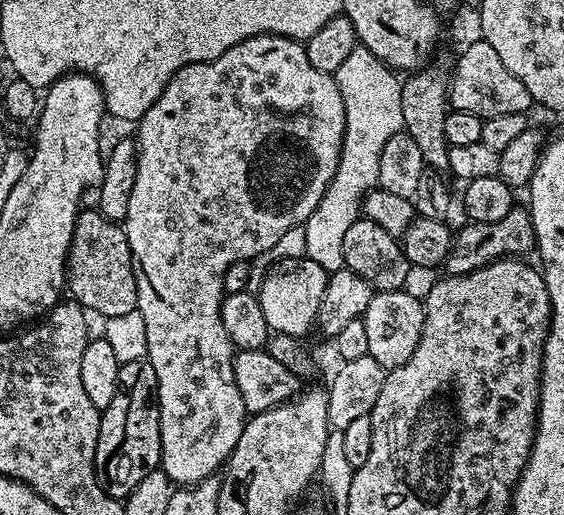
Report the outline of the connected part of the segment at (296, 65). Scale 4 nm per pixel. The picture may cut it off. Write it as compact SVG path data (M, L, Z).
M265 32L262 36L252 36L219 54L219 58L203 64L188 64L169 79L168 86L159 98L143 114L136 125L137 173L135 186L131 190L131 206L123 221L125 237L133 255L133 273L137 279L137 311L143 314L143 326L147 326L146 357L155 366L157 379L157 405L161 411L161 463L160 471L166 472L177 486L192 486L201 480L208 480L213 472L222 467L235 450L239 434L243 434L247 413L242 395L236 386L233 373L235 345L227 330L221 324L221 301L227 293L223 278L227 266L240 260L252 261L260 252L269 252L285 236L288 228L304 225L312 211L319 206L320 199L328 188L337 164L340 162L341 144L344 142L344 102L336 78L333 74L317 70L305 53L305 45L289 36L275 36Z

